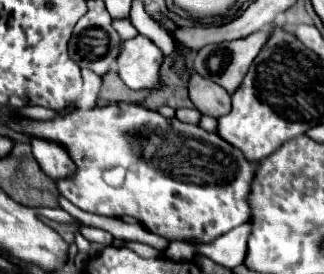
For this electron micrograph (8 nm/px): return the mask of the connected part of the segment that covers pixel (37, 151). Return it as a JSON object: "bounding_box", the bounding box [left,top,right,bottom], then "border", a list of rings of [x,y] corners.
{"bounding_box":[32,138,76,180],"border":[[[36,138],[36,140],[32,140],[32,152],[34,152],[34,158],[38,160],[40,168],[52,180],[64,180],[64,178],[70,178],[72,174],[76,174],[76,164],[68,156],[68,152],[56,142]]]}

